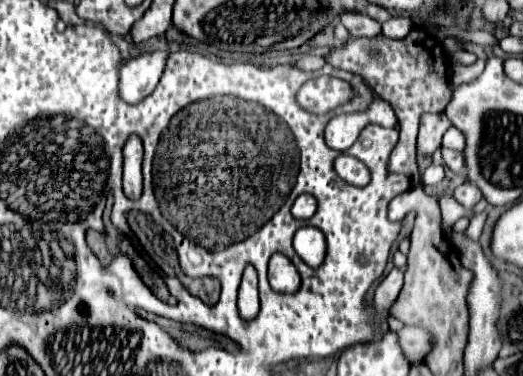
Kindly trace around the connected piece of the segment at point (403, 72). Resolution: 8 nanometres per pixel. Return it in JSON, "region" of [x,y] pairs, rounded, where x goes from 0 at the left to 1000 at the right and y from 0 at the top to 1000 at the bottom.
{"region":[[[792,72],[776,104],[742,104],[723,93],[715,104],[700,98],[669,98],[669,109],[654,130],[635,130],[627,157],[631,173],[673,189],[688,199],[696,221],[730,263],[738,263],[757,311],[761,311],[763,372],[742,423],[742,455],[772,460],[788,476],[799,476],[795,444],[795,364],[799,364],[799,322],[815,295],[841,301],[853,290],[864,247],[857,226],[857,152],[849,141],[849,120],[841,120],[830,93],[811,72]]]}

